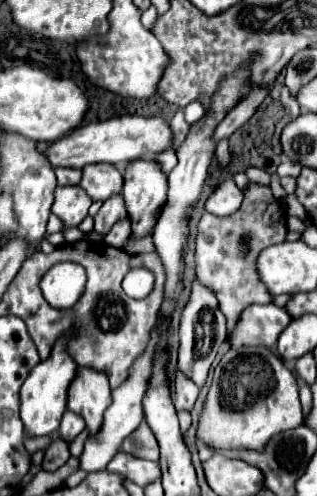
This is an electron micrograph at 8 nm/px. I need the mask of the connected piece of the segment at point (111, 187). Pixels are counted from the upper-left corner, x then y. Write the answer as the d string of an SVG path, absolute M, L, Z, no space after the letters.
M86 165L80 187L88 193L92 201L106 201L118 195L124 185L122 173L114 165Z

